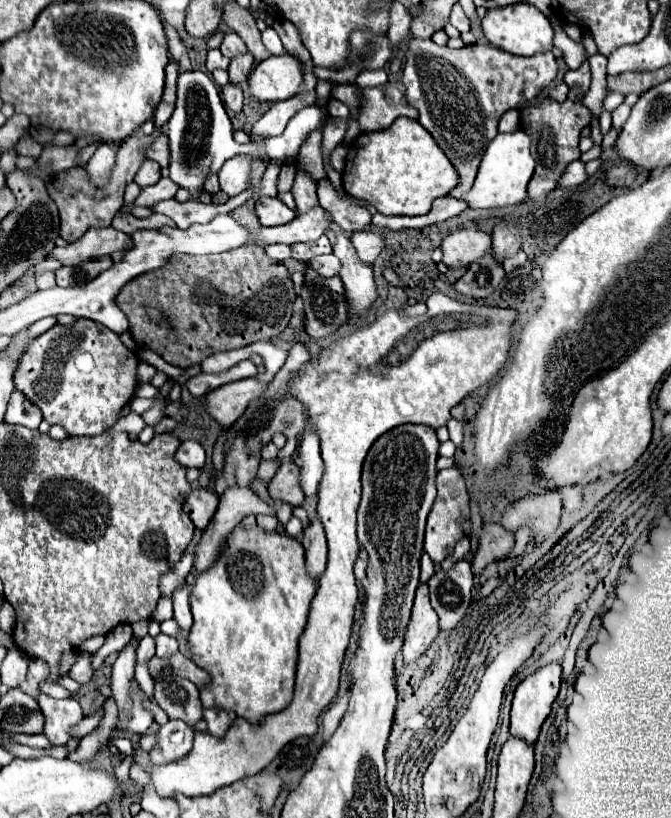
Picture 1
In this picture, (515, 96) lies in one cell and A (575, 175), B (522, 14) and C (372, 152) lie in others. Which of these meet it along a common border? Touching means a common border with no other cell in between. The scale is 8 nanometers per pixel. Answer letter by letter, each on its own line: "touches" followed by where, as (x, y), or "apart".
A: apart
B: touches (516, 54)
C: touches (445, 154)

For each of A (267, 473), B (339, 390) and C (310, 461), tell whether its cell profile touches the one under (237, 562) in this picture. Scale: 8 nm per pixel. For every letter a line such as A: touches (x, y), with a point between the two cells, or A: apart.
A: apart
B: touches (295, 669)
C: apart

